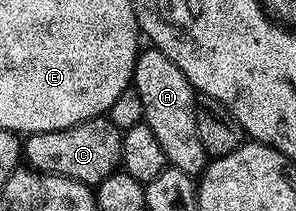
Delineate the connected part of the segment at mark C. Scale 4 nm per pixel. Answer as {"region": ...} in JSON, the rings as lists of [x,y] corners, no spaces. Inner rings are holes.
{"region":[[[107,115],[96,116],[62,130],[31,133],[23,141],[22,156],[27,167],[32,170],[95,186],[120,168],[123,137],[124,133],[108,120]]]}

